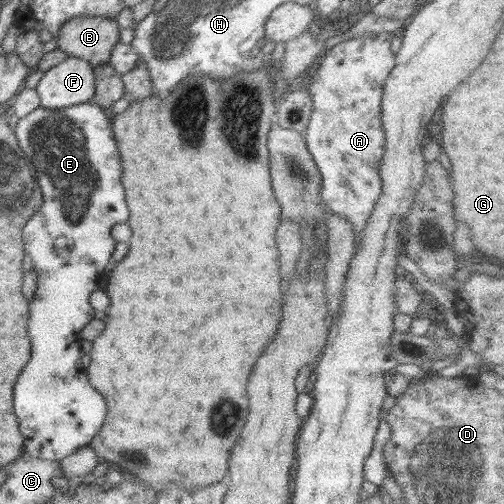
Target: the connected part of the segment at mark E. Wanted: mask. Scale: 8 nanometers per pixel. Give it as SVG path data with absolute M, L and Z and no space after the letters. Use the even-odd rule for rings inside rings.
M93 101L67 106L63 109L47 109L40 106L28 114L28 116L21 118L14 126L13 133L15 134L19 147L26 153L27 158L30 159L31 163L36 167L35 175L38 184L40 184L42 196L44 196L44 204L42 204L41 209L37 210L36 214L26 222L24 234L22 234L24 250L26 250L26 254L30 256L30 260L32 260L32 264L34 264L32 270L36 271L38 282L35 290L36 299L30 304L30 320L28 320L28 336L31 340L30 364L26 364L26 368L20 372L18 382L16 382L16 386L14 386L14 414L16 414L18 422L20 422L19 431L25 438L23 446L24 452L36 458L59 461L84 447L88 447L91 440L100 432L100 426L104 424L104 418L106 418L106 404L104 404L104 398L88 384L86 376L87 368L82 365L80 360L80 352L82 352L81 344L83 340L79 332L85 324L95 319L96 311L89 303L90 294L94 292L94 290L104 289L106 283L105 268L108 266L108 262L110 262L110 258L112 258L112 252L114 252L114 246L116 246L116 240L110 236L110 230L112 230L112 226L118 224L118 222L128 222L128 208L126 208L124 188L122 188L122 163L109 118L106 117L104 110L102 110L98 104L94 104Z

